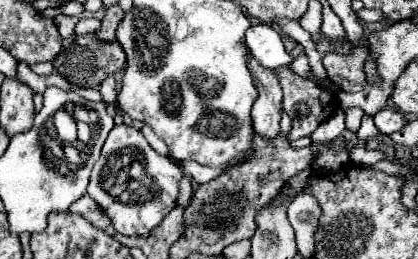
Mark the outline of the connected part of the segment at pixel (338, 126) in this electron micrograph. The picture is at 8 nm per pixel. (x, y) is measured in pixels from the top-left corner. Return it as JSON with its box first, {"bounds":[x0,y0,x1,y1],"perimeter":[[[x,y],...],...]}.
{"bounds":[312,108,346,144],"perimeter":[[[338,108],[338,112],[336,112],[334,116],[330,116],[326,122],[322,122],[322,124],[312,132],[312,140],[314,140],[314,142],[320,142],[320,144],[326,144],[326,142],[338,138],[338,136],[346,130],[344,118],[346,118],[346,116],[344,116],[344,110]]]}

